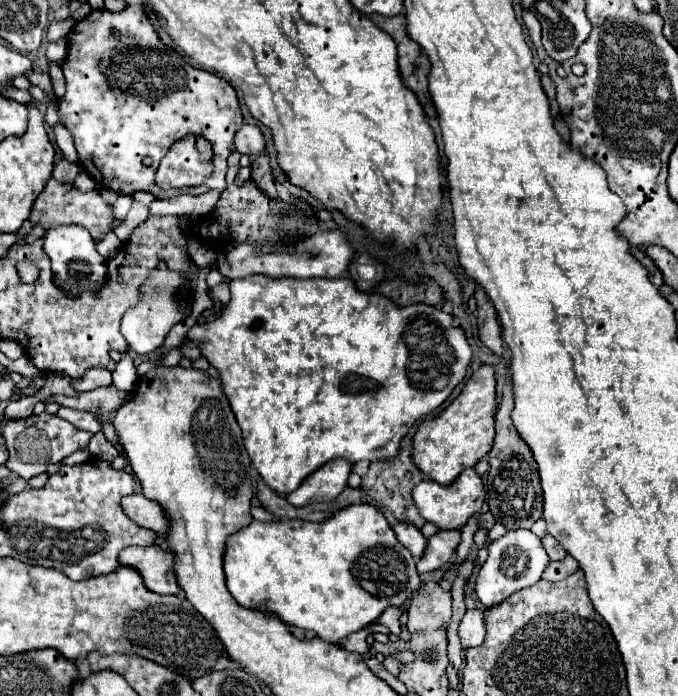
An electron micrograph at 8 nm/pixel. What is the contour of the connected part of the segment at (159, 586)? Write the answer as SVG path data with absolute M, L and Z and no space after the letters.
M156 544L152 546L128 546L122 550L122 566L132 566L142 572L146 588L158 594L178 594L180 586L174 574L176 556Z

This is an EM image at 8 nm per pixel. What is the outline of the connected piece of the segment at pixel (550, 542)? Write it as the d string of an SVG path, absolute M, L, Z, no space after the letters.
M546 534L546 536L542 538L542 546L544 546L546 554L550 556L550 560L562 560L562 558L566 556L566 550L564 550L564 548L560 546L560 542L554 540L550 534Z

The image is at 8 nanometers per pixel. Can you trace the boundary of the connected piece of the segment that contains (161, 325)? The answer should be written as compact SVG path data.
M158 266L158 270L154 270L154 276L146 280L146 294L150 294L150 300L142 300L138 308L126 312L126 316L122 318L122 336L126 338L130 350L134 350L136 354L150 354L160 348L170 328L184 318L184 304L180 300L174 300L178 284L182 284L182 280L178 280L176 272L168 270L166 266Z

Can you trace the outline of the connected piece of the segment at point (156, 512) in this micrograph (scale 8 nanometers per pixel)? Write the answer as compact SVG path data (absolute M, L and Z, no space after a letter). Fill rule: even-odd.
M130 494L122 498L122 508L130 520L134 520L142 528L150 528L160 536L168 534L170 520L162 506L156 500L148 500L144 494Z

